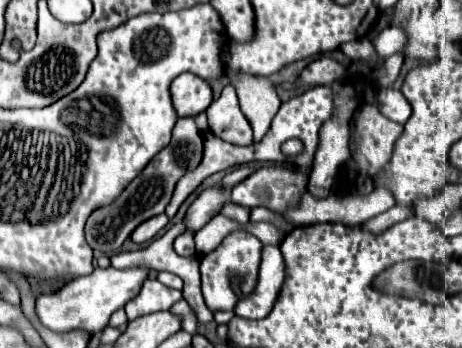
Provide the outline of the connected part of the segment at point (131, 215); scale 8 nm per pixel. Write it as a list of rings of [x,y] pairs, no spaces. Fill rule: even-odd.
[[[178,118],[172,130],[170,144],[152,158],[152,162],[142,170],[142,174],[134,178],[130,186],[110,206],[98,208],[90,214],[86,222],[86,242],[90,244],[90,248],[106,254],[116,252],[122,246],[122,242],[134,232],[136,226],[140,226],[144,220],[152,216],[158,216],[164,210],[164,206],[170,202],[176,182],[184,176],[184,172],[194,170],[200,164],[200,160],[202,160],[202,136],[196,130],[194,118]]]

